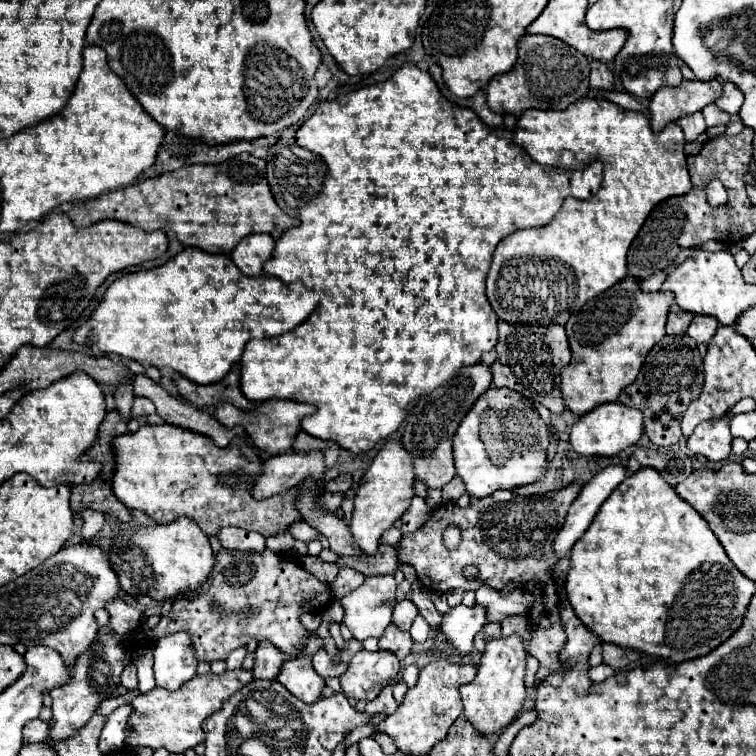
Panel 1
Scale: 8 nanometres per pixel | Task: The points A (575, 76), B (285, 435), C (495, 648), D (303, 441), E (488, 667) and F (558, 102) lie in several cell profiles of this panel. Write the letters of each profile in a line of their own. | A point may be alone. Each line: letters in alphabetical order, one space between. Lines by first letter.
A F
B
C E
D

